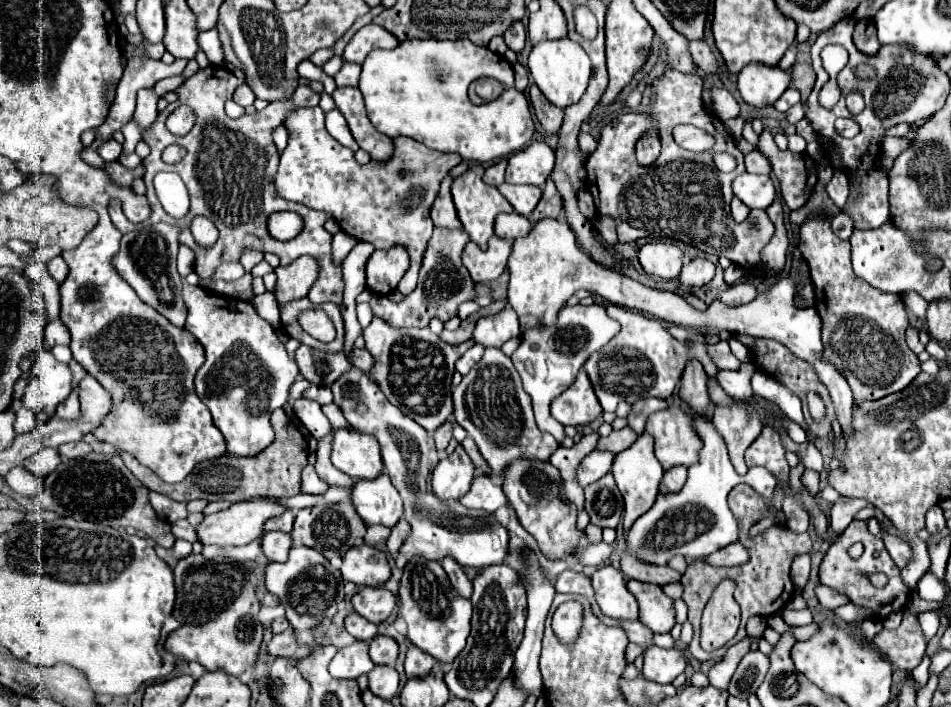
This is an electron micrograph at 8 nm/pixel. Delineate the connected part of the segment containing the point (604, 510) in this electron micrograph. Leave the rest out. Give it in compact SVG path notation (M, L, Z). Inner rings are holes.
M612 474L592 482L586 490L586 510L590 514L590 522L602 528L616 528L620 516L624 512L624 500L614 484Z

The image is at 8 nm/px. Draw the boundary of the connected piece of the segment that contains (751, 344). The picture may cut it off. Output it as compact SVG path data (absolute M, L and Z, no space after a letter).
M746 334L736 336L736 340L740 340L740 342L748 348L748 352L750 352L750 356L752 356L752 362L754 362L756 366L760 366L760 370L762 370L764 374L768 374L770 378L774 378L776 382L780 382L782 386L786 386L786 388L788 388L792 394L796 394L802 402L804 402L804 394L806 394L808 390L816 390L816 392L824 398L826 410L828 410L828 418L824 418L824 422L814 422L814 428L808 428L808 432L810 432L810 436L812 436L814 440L816 440L816 438L824 438L824 436L832 430L832 422L834 422L836 414L834 414L834 404L832 404L832 400L830 400L830 394L828 394L826 386L820 382L820 378L818 378L818 374L814 372L812 364L808 364L808 362L804 362L802 358L798 358L796 354L792 354L784 344L780 344L780 342L776 342L776 340L754 338L754 336L746 336Z

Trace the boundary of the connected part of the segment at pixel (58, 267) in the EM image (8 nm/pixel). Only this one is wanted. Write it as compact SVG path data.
M54 256L54 258L48 262L48 272L50 272L50 276L52 276L58 284L62 284L62 282L66 280L66 276L68 276L68 264L64 262L62 256Z

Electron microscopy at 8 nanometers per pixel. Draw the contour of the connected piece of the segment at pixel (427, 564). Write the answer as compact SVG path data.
M414 556L404 566L404 576L400 580L398 592L402 606L400 614L408 624L408 640L416 644L420 650L428 652L440 662L452 664L454 658L462 652L466 638L470 634L470 618L472 618L472 602L456 594L446 576L444 568L436 560L426 560L422 556Z

